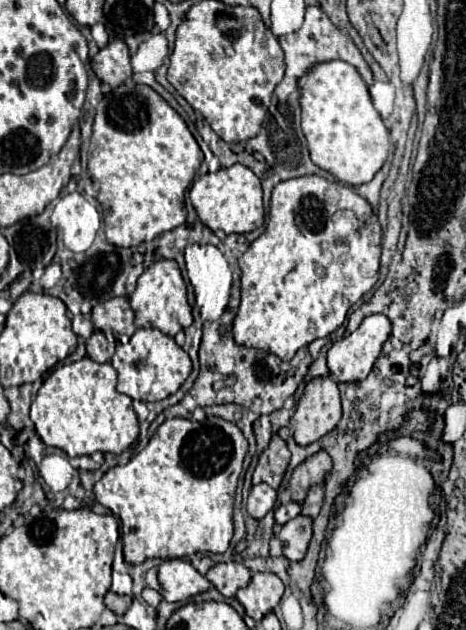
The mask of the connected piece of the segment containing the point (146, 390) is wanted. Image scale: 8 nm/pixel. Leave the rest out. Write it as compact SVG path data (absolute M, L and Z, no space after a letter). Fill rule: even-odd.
M136 329L136 333L130 337L128 343L118 343L116 353L112 355L112 367L118 371L118 391L126 393L132 399L138 401L160 401L168 395L176 393L180 385L188 379L192 371L190 357L184 353L182 347L176 345L176 341L168 335L164 335L158 329Z

